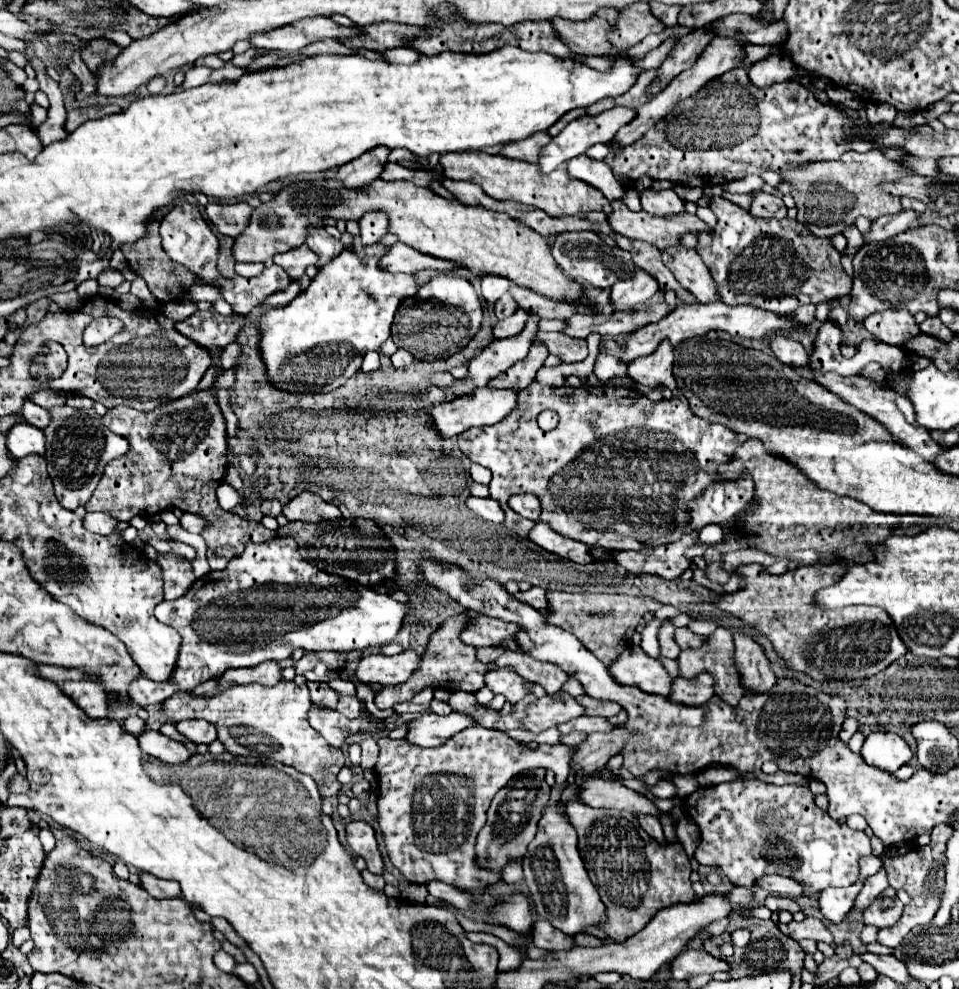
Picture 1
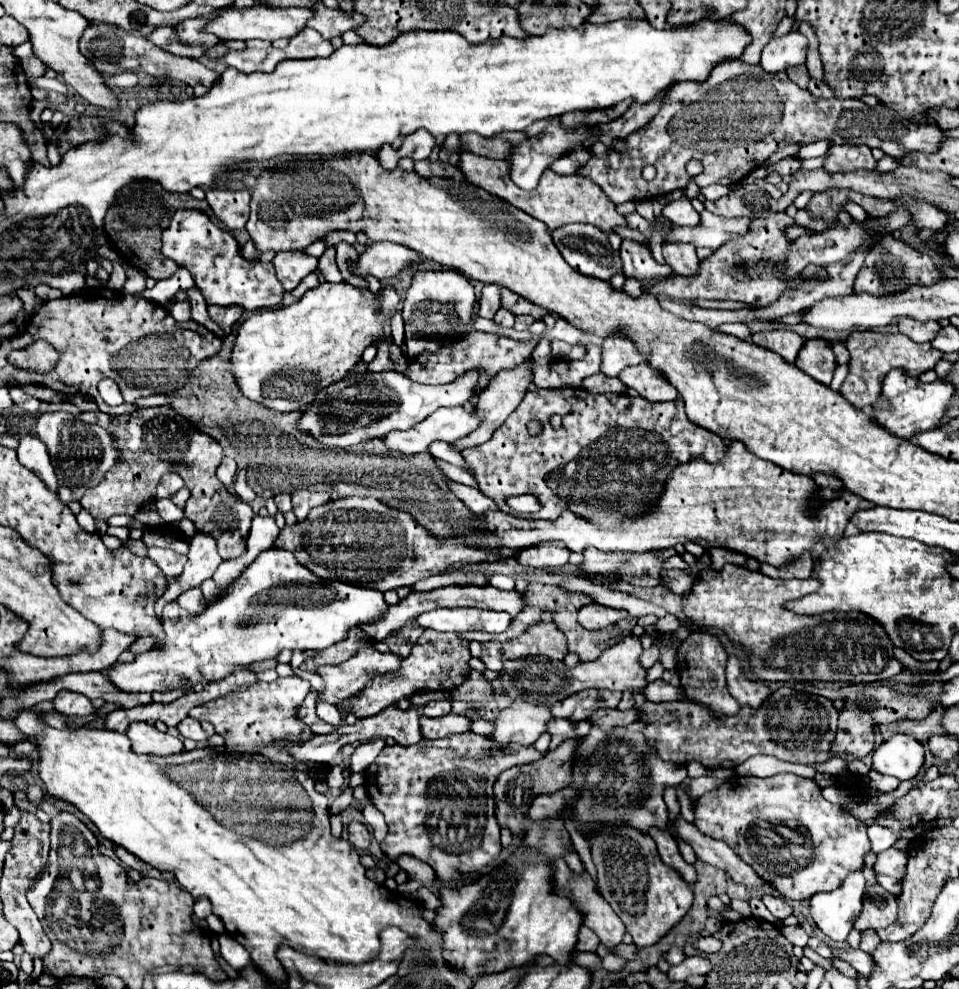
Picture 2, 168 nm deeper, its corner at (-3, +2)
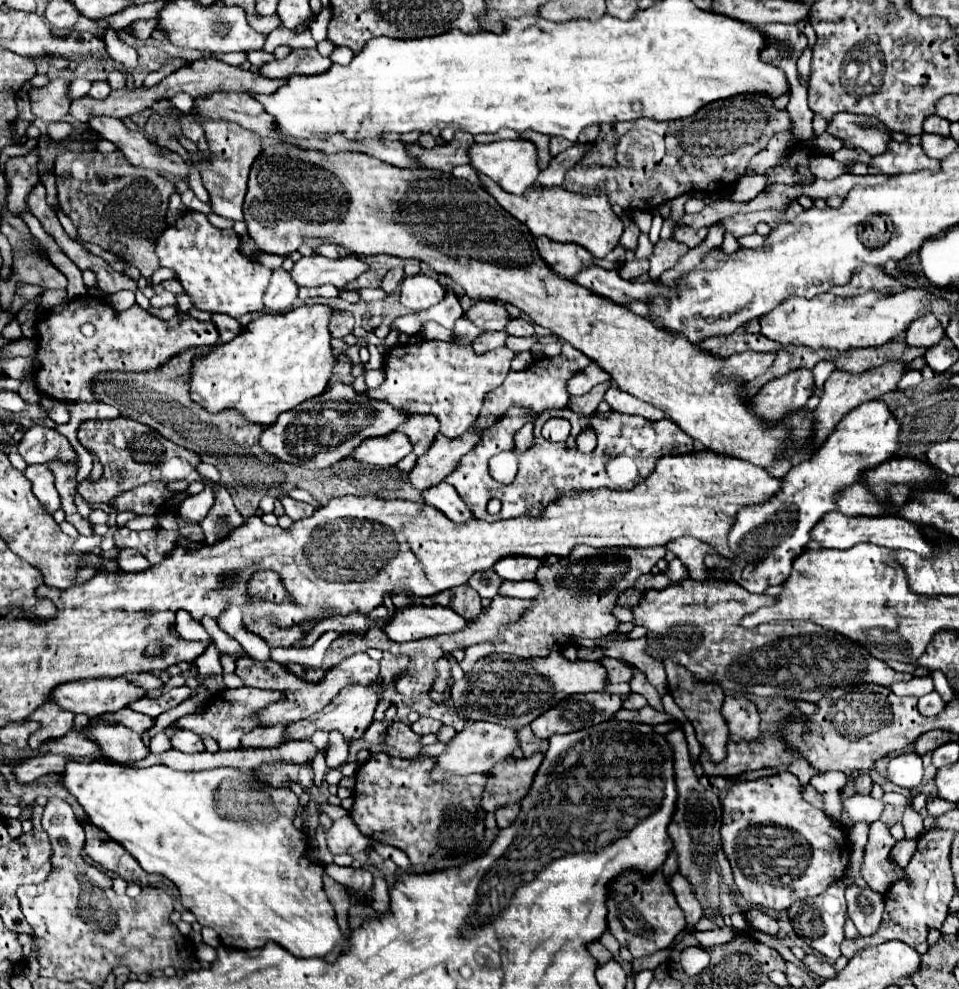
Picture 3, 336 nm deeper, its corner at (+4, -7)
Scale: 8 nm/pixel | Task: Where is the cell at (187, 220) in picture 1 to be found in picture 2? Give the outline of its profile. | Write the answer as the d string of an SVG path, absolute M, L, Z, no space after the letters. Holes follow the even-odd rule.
M197 209L175 211L171 225L163 231L163 255L189 269L193 279L197 277L197 287L209 305L241 305L247 311L257 311L281 305L285 295L271 263L245 261L231 233L213 225L211 219Z

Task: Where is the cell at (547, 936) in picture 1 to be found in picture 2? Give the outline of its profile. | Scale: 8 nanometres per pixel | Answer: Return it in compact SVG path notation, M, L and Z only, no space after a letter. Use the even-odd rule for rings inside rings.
M581 927L581 929L579 929L579 937L577 937L575 951L577 951L577 953L579 953L579 951L595 951L597 943L599 943L597 935L595 935L591 929L587 929L587 927Z

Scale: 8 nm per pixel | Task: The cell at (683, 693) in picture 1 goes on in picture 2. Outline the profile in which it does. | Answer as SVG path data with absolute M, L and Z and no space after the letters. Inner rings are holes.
M657 679L657 681L653 681L653 683L649 683L649 685L645 687L645 693L643 693L643 695L645 695L649 701L659 703L659 701L677 701L677 699L681 699L681 697L685 695L685 691L683 691L681 685L675 687L675 685L671 685L671 683L663 681L663 679Z

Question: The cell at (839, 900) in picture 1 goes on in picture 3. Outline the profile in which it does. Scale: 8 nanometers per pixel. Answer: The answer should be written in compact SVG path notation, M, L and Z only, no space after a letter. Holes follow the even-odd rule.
M838 880L820 896L810 898L810 900L798 900L798 904L792 904L788 910L788 918L790 918L794 932L802 940L806 940L810 948L824 954L830 962L834 962L840 956L840 944L844 940L844 920L846 920L844 892L846 892L846 886L842 880Z

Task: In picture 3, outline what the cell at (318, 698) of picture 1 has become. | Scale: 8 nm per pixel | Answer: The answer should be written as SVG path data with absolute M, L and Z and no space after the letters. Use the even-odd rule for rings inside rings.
M276 724L270 728L254 728L254 732L248 732L242 736L242 744L238 748L270 748L282 742L284 738L284 726Z

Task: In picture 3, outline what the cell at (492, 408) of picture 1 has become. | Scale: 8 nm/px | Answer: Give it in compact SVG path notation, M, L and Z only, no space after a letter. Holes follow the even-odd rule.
M390 432L390 436L364 440L350 454L350 458L362 464L386 468L386 466L394 466L398 460L402 460L410 452L412 452L410 440L402 432Z

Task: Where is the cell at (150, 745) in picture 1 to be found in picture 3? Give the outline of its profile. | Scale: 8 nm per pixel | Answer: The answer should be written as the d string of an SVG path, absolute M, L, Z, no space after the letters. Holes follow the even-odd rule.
M98 720L94 726L86 728L86 736L90 736L94 744L98 744L104 758L110 758L114 762L142 760L150 752L144 746L142 736L122 724L108 724L104 720Z

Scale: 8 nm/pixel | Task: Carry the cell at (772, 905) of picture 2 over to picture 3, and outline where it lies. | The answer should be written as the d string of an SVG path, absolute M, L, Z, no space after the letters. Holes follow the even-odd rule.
M750 908L746 912L746 920L750 924L752 930L756 932L764 932L764 934L778 934L778 922L774 918L770 918L768 914L756 910L756 908Z

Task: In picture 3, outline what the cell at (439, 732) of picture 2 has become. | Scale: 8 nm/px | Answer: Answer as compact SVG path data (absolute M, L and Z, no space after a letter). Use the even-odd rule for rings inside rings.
M392 722L388 726L388 736L384 744L372 744L368 750L370 752L384 752L392 756L402 756L402 758L414 758L418 756L422 744L418 742L420 736L414 736L412 728L404 722Z

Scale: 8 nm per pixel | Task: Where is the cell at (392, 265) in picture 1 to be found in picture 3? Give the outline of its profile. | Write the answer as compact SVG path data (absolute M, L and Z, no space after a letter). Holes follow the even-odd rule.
M306 256L300 258L290 276L298 286L322 286L322 284L334 284L336 288L344 288L348 282L358 278L362 272L366 272L368 266L358 260L356 256L348 258L324 258L324 256Z

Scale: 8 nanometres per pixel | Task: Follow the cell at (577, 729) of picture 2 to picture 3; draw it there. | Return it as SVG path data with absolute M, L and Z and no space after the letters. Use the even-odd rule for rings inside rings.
M528 726L518 730L518 742L520 742L524 756L532 756L534 752L546 752L548 750L548 740L536 738Z

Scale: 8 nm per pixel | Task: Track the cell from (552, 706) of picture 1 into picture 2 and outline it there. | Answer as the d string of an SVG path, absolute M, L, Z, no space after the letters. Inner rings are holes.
M515 701L497 715L491 737L499 743L499 747L505 747L507 743L533 745L541 733L547 731L551 719L553 715L547 705Z

